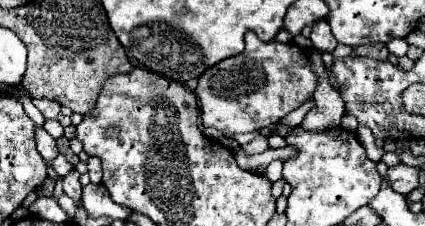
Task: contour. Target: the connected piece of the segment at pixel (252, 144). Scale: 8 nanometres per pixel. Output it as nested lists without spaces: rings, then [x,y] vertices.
[[[261,137],[261,141],[255,139],[255,141],[249,141],[247,145],[243,145],[243,151],[249,153],[249,155],[263,153],[263,151],[267,151],[267,149],[269,149],[269,145],[267,145],[267,139],[265,139],[265,137]]]

